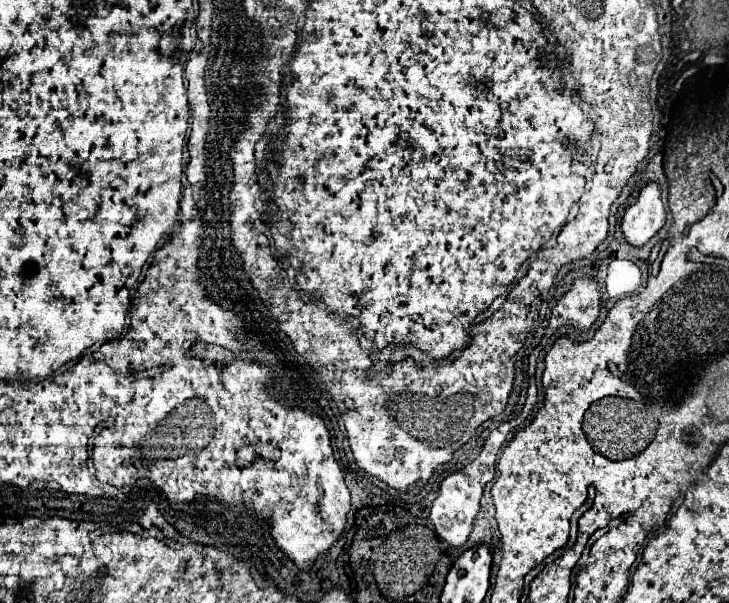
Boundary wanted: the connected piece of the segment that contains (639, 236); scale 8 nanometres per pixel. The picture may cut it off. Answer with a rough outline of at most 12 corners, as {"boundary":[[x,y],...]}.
{"boundary":[[649,181],[621,219],[641,247],[665,225],[657,181]]}

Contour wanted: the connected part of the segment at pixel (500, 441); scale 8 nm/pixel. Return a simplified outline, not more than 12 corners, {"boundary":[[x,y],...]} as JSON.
{"boundary":[[535,403],[491,431],[479,457],[441,481],[435,533],[461,547],[509,433]]}

